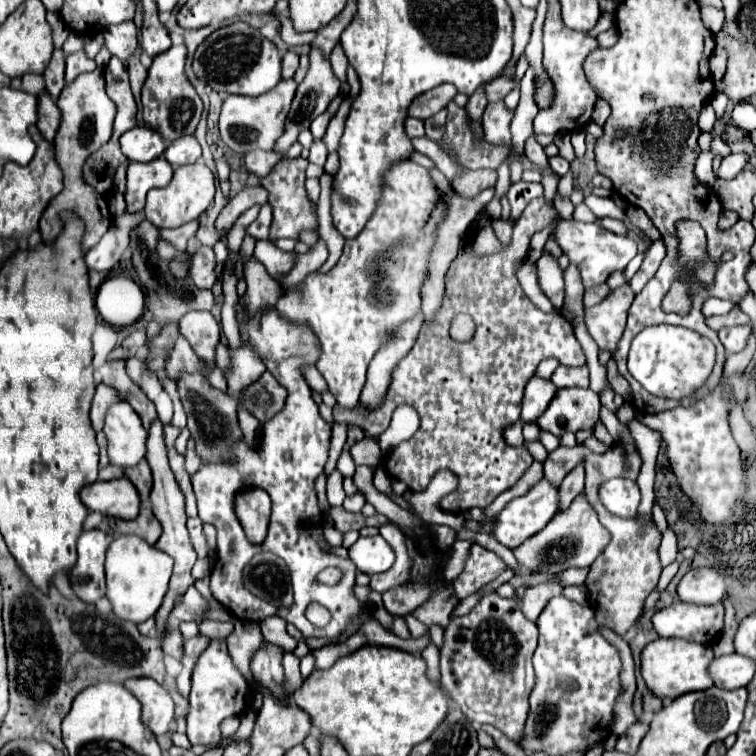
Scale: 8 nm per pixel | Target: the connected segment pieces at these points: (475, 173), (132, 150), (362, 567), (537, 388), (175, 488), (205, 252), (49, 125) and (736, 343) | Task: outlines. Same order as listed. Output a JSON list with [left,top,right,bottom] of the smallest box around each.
[[452,170,496,198],[120,126,166,162],[348,536,396,576],[522,376,556,422],[146,420,196,632],[188,246,216,288],[38,94,62,142],[718,326,752,352]]

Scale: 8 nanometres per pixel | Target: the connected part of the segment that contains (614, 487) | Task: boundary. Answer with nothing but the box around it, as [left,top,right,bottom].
[598,478,640,518]

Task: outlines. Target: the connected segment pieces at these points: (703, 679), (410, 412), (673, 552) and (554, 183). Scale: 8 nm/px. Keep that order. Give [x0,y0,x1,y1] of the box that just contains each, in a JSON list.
[[642,638,714,700],[378,406,420,456],[658,528,678,568],[542,174,558,204]]

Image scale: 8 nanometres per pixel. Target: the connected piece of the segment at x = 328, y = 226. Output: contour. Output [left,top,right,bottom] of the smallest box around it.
[318,174,346,272]

